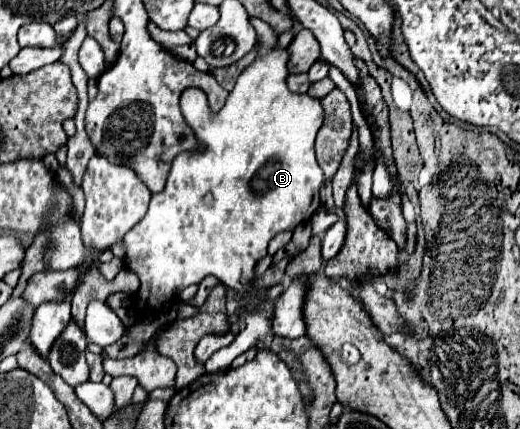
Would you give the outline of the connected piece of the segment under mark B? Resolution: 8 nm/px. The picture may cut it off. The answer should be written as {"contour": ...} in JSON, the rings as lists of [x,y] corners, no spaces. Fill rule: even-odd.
{"contour":[[[251,18],[251,24],[257,30],[257,58],[237,78],[223,110],[219,114],[211,114],[207,96],[197,88],[189,88],[181,96],[181,112],[187,124],[193,128],[197,140],[205,146],[203,154],[183,152],[173,160],[165,190],[153,194],[145,218],[123,238],[127,248],[125,266],[133,270],[141,280],[137,294],[137,308],[141,312],[155,314],[165,302],[173,300],[179,290],[191,284],[199,284],[205,276],[219,278],[219,282],[235,292],[237,314],[245,322],[245,330],[237,334],[233,344],[219,348],[205,362],[207,372],[229,368],[231,362],[249,348],[271,348],[275,340],[275,334],[271,330],[273,302],[267,298],[265,290],[253,288],[253,310],[243,310],[243,294],[247,294],[251,282],[255,282],[255,266],[263,256],[267,256],[269,240],[283,230],[295,230],[319,208],[319,188],[323,184],[323,170],[315,160],[313,148],[315,136],[325,118],[323,106],[317,98],[311,98],[309,94],[295,94],[287,88],[289,52],[277,48],[279,36],[275,34],[275,30],[271,30],[271,26],[267,26],[267,22]],[[207,192],[213,196],[213,204],[205,204],[203,198]]]}

